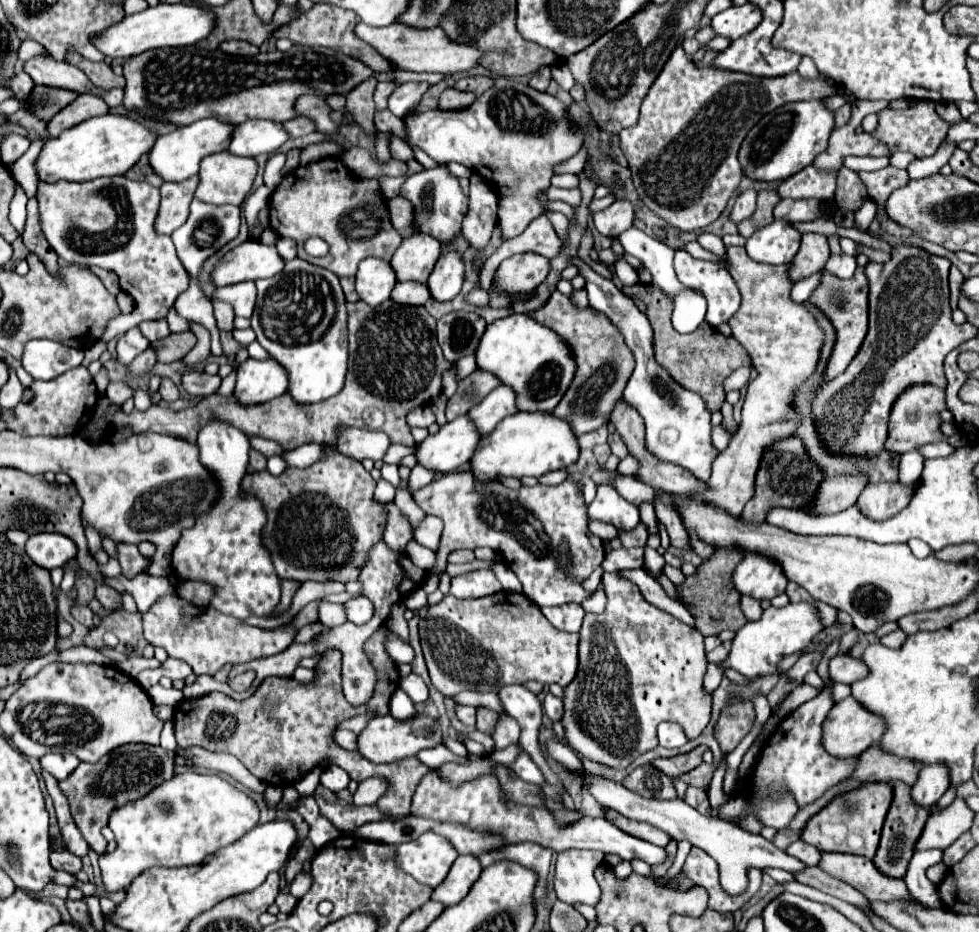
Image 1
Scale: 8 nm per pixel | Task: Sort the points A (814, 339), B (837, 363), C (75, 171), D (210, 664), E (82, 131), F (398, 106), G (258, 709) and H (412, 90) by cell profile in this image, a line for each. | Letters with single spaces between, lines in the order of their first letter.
A
B
C E
D
F H
G

